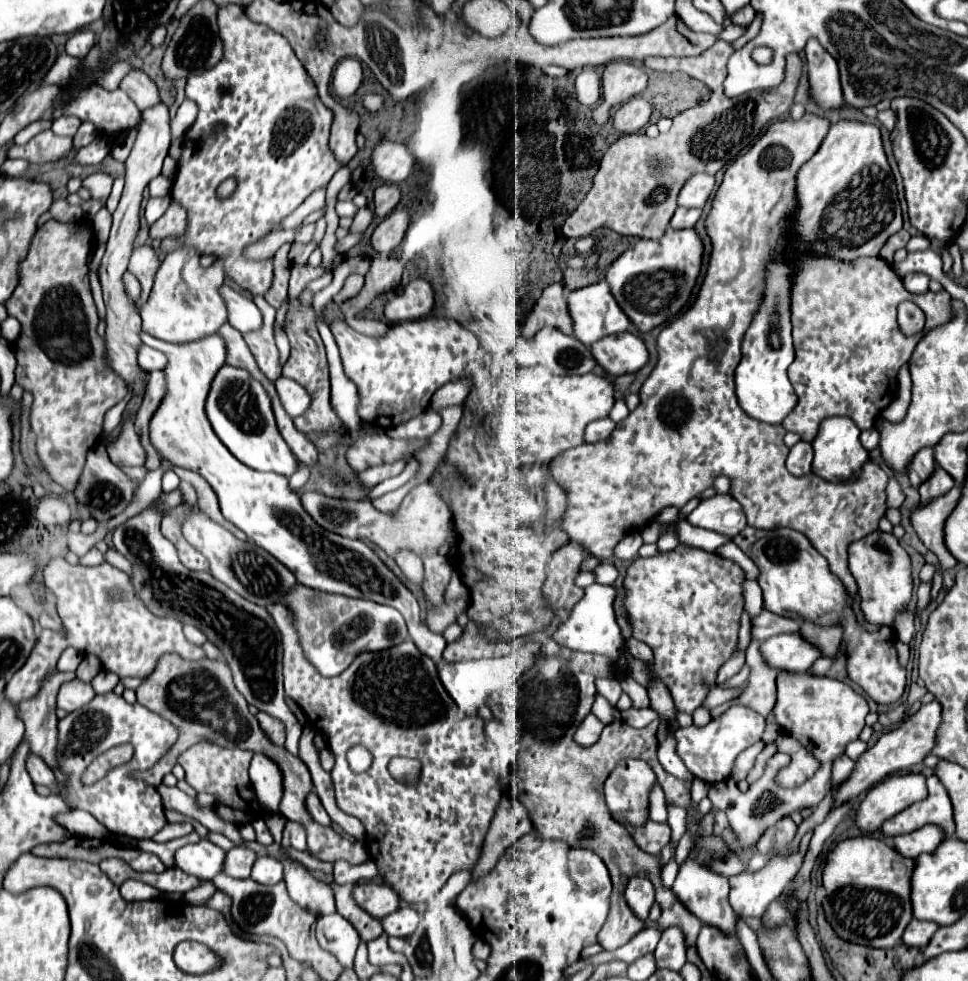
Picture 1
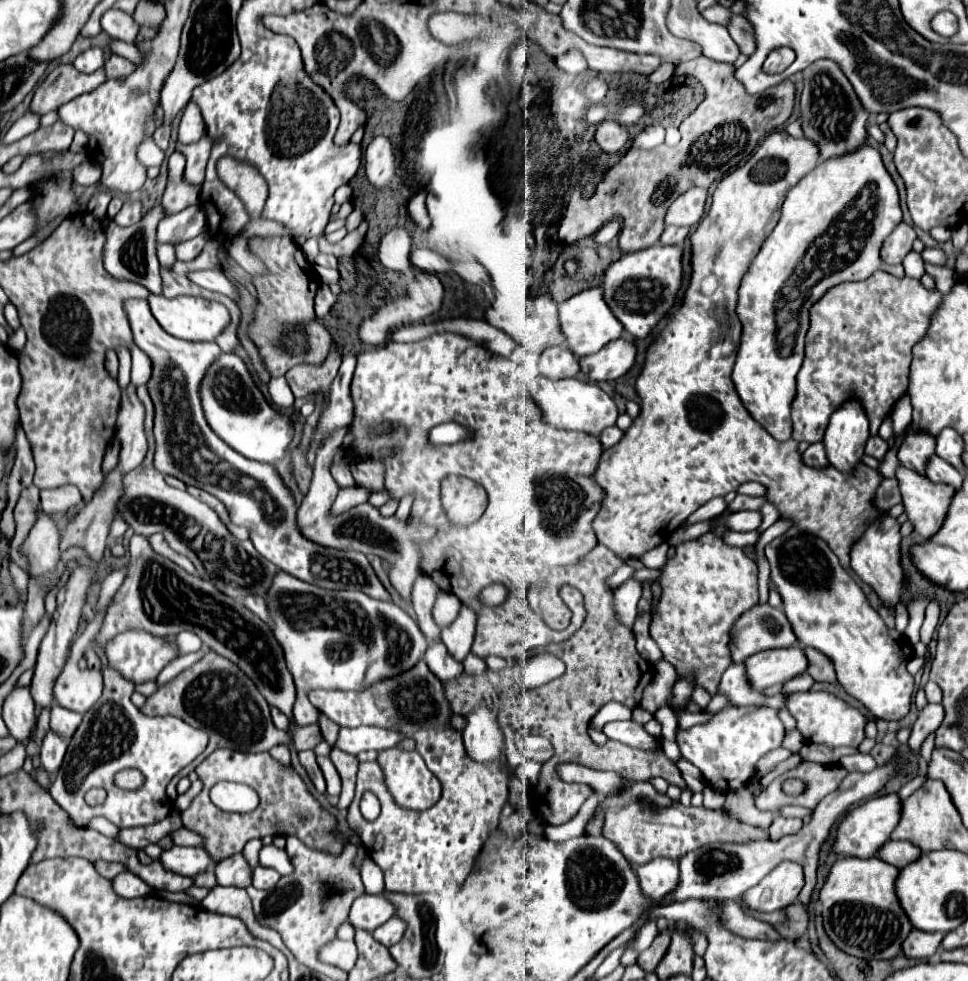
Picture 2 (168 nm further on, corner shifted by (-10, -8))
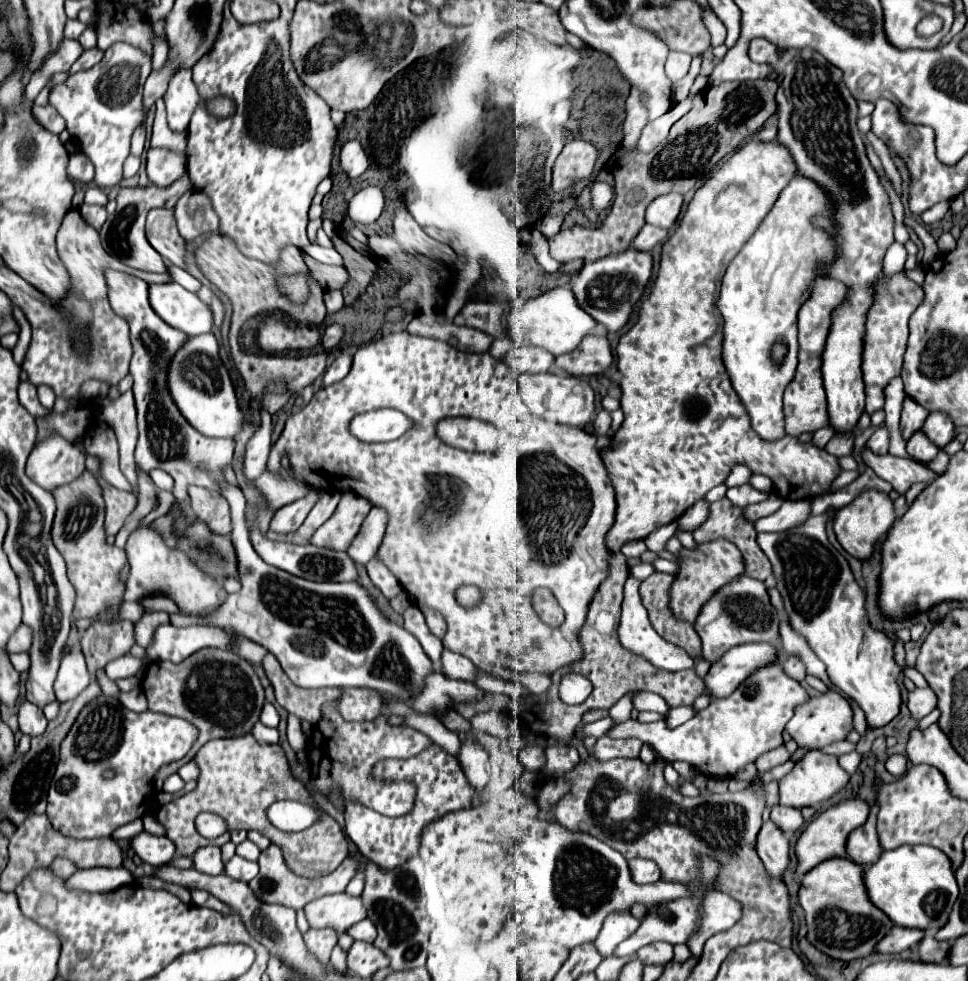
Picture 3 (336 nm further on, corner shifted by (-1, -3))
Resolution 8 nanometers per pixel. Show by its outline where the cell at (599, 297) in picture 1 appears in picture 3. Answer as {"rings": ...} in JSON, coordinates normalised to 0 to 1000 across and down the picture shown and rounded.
{"rings":[[[587,292],[570,294],[570,296],[550,304],[550,306],[545,306],[539,312],[537,322],[539,322],[539,328],[543,332],[541,351],[562,355],[572,363],[591,359],[599,351],[599,347],[605,340],[610,340],[612,334],[616,332],[616,326],[612,326],[612,322],[603,320],[603,316],[599,316],[599,312],[595,310],[595,304],[591,302],[591,296]]]}

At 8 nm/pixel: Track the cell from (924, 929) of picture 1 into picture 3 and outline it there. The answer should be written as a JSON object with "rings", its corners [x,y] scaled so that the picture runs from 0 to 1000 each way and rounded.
{"rings":[[[924,944],[907,962],[905,962],[905,970],[911,970],[911,972],[930,972],[942,964],[948,962],[948,958],[955,954],[952,948],[940,948],[940,946],[930,946],[930,944]]]}

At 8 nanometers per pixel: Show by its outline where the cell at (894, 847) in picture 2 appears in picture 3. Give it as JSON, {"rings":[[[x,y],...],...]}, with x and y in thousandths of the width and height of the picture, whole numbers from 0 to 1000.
{"rings":[[[902,819],[897,836],[890,842],[882,844],[874,856],[874,873],[890,885],[897,881],[903,881],[905,873],[909,873],[911,869],[905,856],[906,829],[907,820]]]}

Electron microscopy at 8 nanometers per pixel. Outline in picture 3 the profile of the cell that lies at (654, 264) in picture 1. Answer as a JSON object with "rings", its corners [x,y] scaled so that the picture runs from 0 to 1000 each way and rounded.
{"rings":[[[649,253],[647,257],[632,259],[614,267],[603,267],[601,275],[589,285],[589,296],[603,318],[607,318],[616,328],[624,330],[628,338],[638,338],[651,324],[655,310],[663,304],[665,292],[674,279],[674,261],[669,257],[657,257]]]}

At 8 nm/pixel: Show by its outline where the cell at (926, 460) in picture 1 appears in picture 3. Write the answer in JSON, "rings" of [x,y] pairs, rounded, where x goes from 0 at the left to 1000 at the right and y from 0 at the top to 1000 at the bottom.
{"rings":[[[936,404],[934,408],[934,416],[932,416],[932,426],[930,426],[930,440],[934,444],[934,449],[938,444],[942,444],[942,440],[950,438],[955,428],[959,426],[959,418],[952,416],[948,410],[944,410],[940,404]]]}

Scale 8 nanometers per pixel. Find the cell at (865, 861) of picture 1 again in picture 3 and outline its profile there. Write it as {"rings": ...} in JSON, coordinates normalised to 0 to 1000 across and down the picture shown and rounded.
{"rings":[[[876,875],[851,877],[833,889],[826,901],[824,919],[833,936],[835,960],[849,972],[870,981],[897,975],[905,960],[924,944],[917,934],[913,934],[913,930],[907,930],[907,926],[897,922],[897,911],[893,909],[890,899],[890,885],[880,881]]]}

